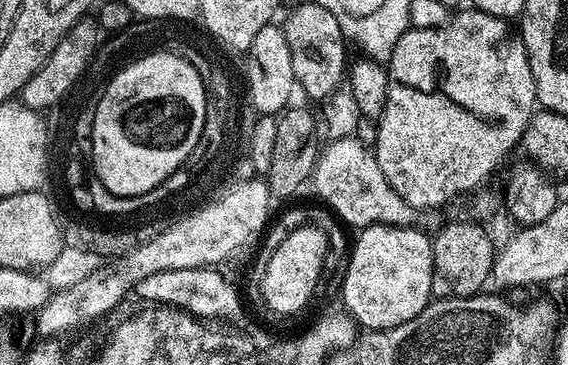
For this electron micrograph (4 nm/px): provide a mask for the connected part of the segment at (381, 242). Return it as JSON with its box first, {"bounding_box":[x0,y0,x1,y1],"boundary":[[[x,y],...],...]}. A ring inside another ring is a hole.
{"bounding_box":[341,226,433,331],"boundary":[[[365,226],[358,231],[358,234],[359,239],[357,239],[356,242],[354,239],[353,245],[349,250],[349,257],[345,263],[345,269],[341,274],[341,291],[343,290],[343,302],[347,305],[344,306],[346,313],[350,314],[364,331],[392,330],[401,324],[405,324],[409,320],[413,320],[413,316],[420,314],[433,298],[431,293],[431,281],[433,280],[432,239],[430,237],[426,238],[426,236],[419,231],[419,228],[412,228],[410,226]]]}

